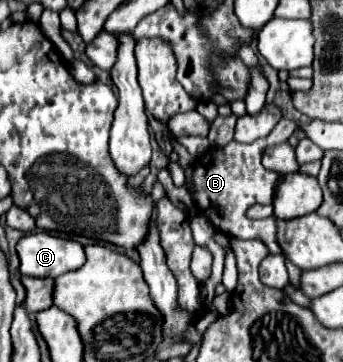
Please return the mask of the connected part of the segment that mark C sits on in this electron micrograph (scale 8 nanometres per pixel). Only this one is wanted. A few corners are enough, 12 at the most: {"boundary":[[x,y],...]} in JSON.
{"boundary":[[24,234],[20,274],[58,278],[86,262],[78,242]]}

